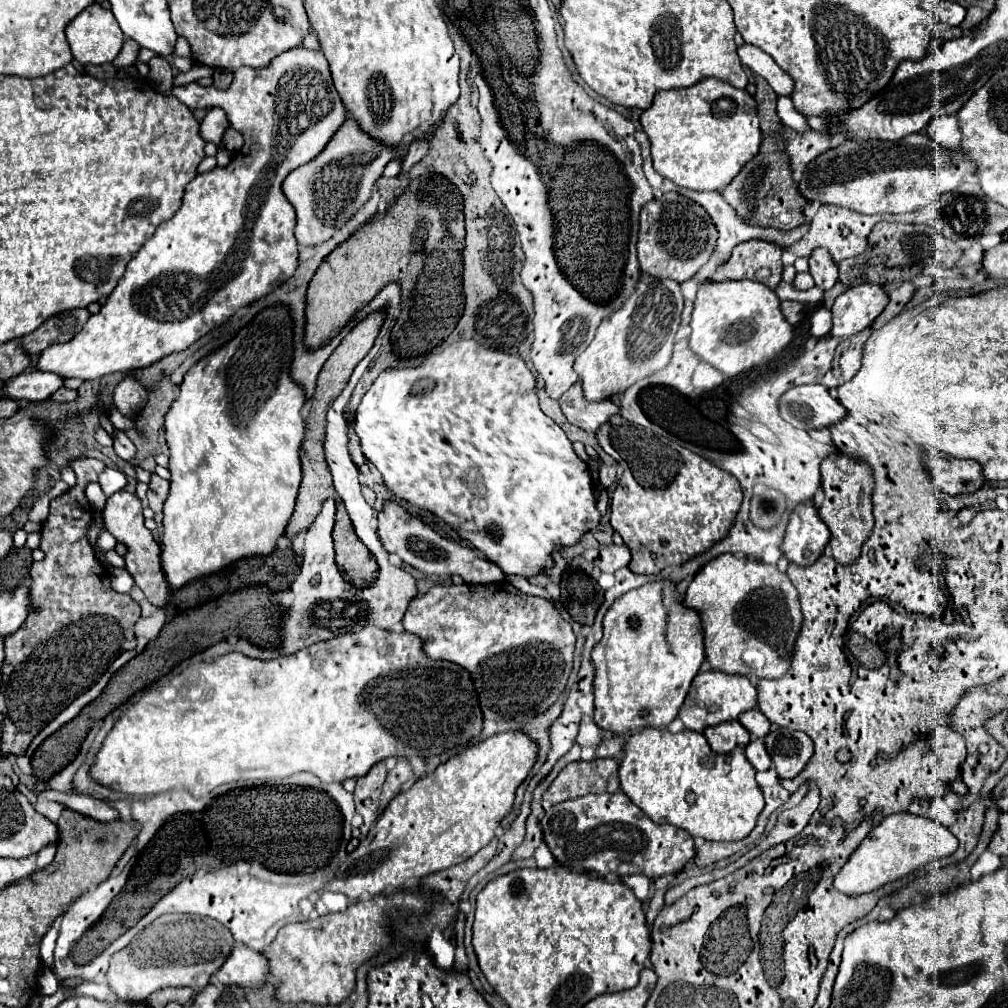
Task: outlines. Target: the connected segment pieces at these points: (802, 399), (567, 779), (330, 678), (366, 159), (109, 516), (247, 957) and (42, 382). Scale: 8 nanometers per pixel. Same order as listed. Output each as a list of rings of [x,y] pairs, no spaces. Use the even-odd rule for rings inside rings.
[[[823,384],[795,386],[779,400],[781,416],[803,430],[817,430],[837,424],[845,418],[845,406],[829,396]]]
[[[597,758],[591,762],[571,762],[549,786],[553,802],[583,796],[587,792],[617,792],[619,790],[619,760]]]
[[[365,626],[277,660],[257,660],[231,652],[217,662],[197,662],[183,674],[155,682],[115,722],[95,758],[91,776],[131,796],[183,786],[195,798],[203,798],[227,782],[287,778],[297,772],[311,772],[331,784],[361,778],[373,764],[389,756],[407,760],[419,754],[423,758],[439,756],[477,738],[481,728],[483,712],[465,668],[445,660],[429,660],[421,652],[421,638],[411,632],[397,634]]]
[[[353,118],[345,120],[327,148],[315,160],[295,168],[283,182],[283,192],[297,212],[297,242],[301,246],[327,242],[371,198],[373,184],[389,160],[393,160],[393,152],[367,136]]]
[[[121,490],[121,492],[115,492],[113,496],[107,498],[107,504],[103,508],[103,524],[105,524],[105,530],[111,532],[117,542],[125,544],[127,546],[127,554],[125,554],[125,570],[133,576],[135,584],[143,590],[145,598],[163,608],[165,602],[167,602],[167,596],[169,596],[169,588],[167,588],[167,580],[163,576],[163,570],[161,570],[161,562],[159,562],[159,554],[161,554],[161,548],[159,544],[153,540],[151,532],[145,528],[143,524],[143,508],[141,508],[141,500],[135,496],[135,494],[129,494],[127,490]]]
[[[235,944],[227,962],[217,970],[215,980],[225,986],[241,988],[261,988],[269,976],[267,958],[245,944]]]
[[[23,372],[5,384],[5,394],[15,400],[47,400],[57,388],[63,386],[63,378],[55,372]]]

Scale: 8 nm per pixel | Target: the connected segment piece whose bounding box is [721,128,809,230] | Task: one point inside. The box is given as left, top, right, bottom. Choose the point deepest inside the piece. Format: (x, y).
(764, 192)

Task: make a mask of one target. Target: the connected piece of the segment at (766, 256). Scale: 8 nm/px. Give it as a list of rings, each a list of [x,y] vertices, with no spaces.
[[[749,240],[739,244],[733,250],[731,260],[719,266],[709,280],[753,280],[775,290],[783,272],[781,254],[783,250],[771,242]]]

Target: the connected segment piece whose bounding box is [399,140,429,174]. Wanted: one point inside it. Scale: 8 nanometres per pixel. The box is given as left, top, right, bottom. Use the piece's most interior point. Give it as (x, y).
(418, 149)

